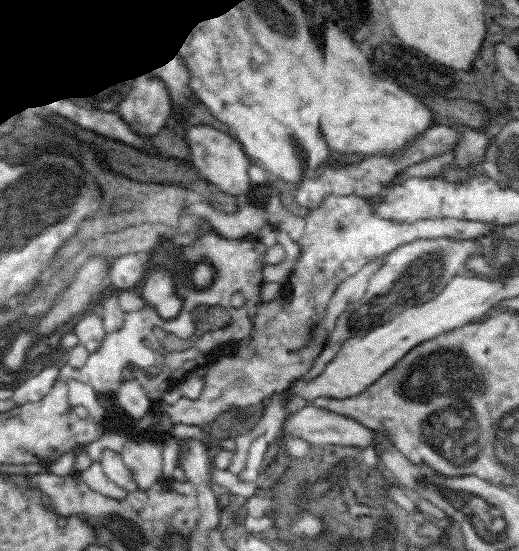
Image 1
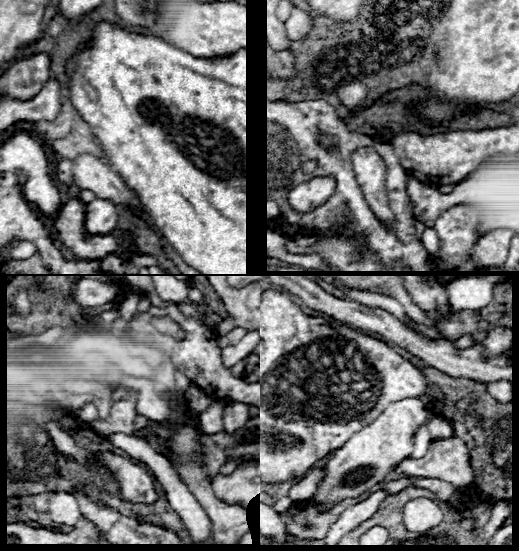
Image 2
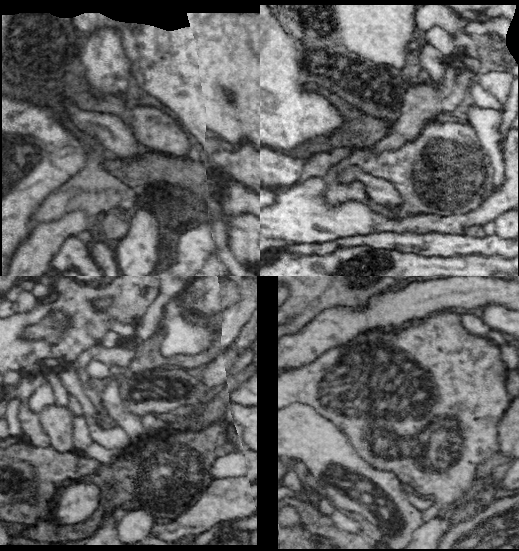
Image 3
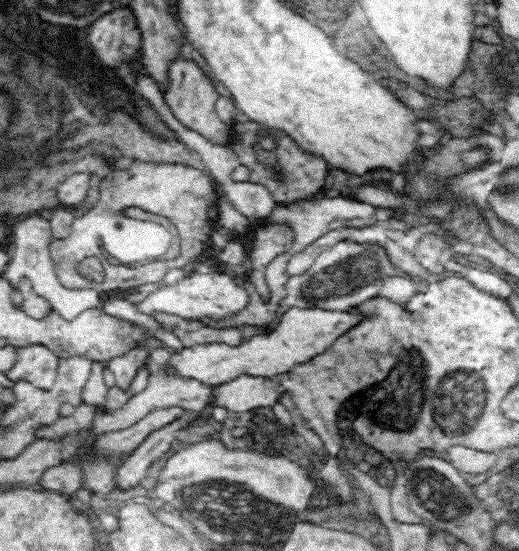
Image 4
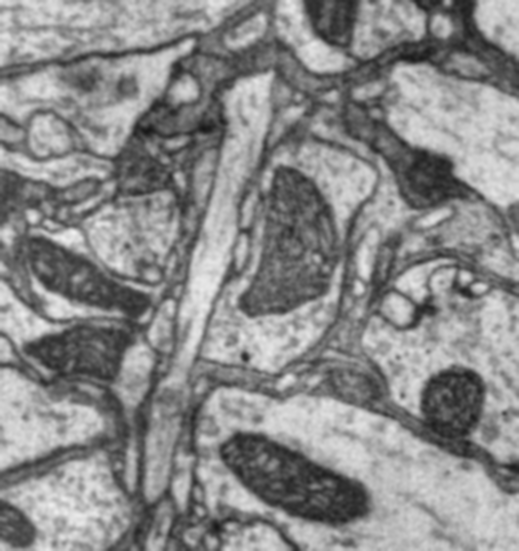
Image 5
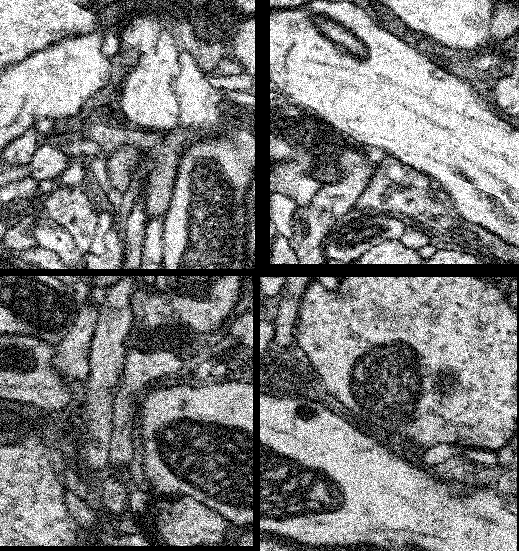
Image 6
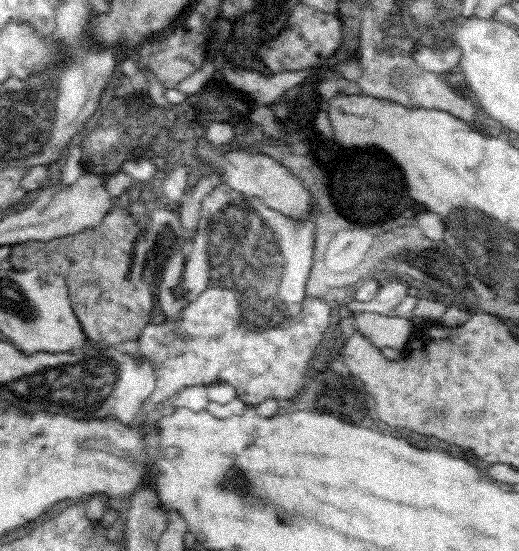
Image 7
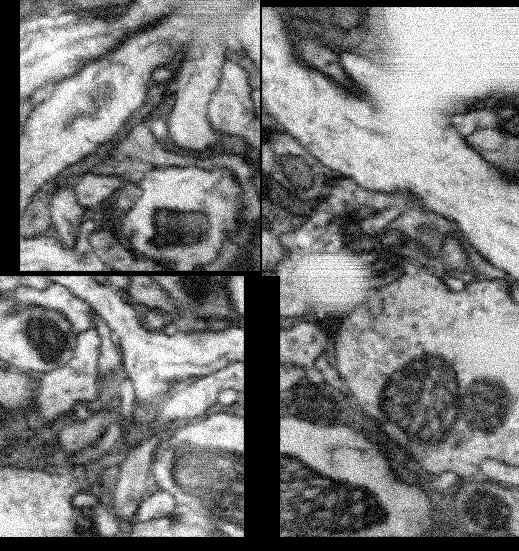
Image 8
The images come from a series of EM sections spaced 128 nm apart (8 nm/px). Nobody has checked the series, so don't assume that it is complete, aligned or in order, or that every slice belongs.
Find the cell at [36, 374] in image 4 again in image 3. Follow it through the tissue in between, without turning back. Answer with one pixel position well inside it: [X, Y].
[31, 422]

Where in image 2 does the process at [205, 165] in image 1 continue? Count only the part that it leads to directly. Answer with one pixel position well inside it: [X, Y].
[23, 80]

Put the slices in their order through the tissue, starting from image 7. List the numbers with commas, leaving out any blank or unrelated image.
7, 5, 6, 8, 4, 1, 3, 2

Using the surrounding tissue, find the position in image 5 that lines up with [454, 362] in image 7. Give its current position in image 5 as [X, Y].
[476, 352]

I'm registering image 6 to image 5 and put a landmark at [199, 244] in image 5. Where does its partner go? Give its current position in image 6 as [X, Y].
[119, 238]

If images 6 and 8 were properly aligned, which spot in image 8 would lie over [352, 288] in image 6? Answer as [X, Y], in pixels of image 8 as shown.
[389, 306]

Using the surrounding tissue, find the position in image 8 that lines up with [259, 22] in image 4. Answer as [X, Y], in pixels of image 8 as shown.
[276, 22]

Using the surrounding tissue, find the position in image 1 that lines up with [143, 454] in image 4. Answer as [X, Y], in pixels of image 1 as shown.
[221, 530]

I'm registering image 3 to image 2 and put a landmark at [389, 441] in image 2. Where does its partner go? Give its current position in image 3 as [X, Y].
[318, 446]

